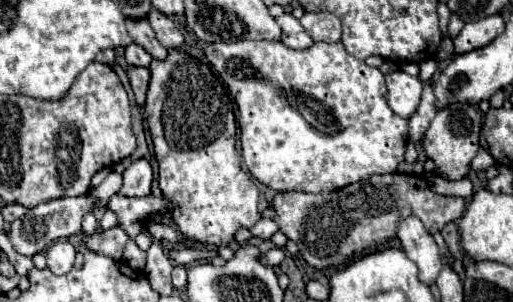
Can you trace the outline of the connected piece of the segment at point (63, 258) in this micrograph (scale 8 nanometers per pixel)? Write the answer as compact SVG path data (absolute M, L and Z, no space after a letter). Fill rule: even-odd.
M59 239L47 247L45 257L47 269L51 269L55 275L65 275L75 263L75 247L67 239Z

